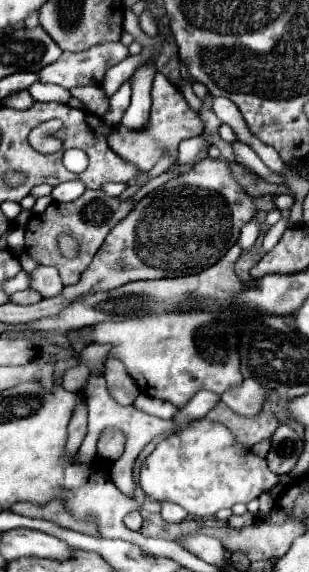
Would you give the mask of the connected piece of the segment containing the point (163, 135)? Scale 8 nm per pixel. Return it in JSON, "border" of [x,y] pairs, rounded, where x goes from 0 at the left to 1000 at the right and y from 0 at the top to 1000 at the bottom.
{"border":[[[505,129],[498,136],[498,154],[489,157],[492,185],[485,192],[485,210],[479,224],[460,224],[453,231],[427,231],[421,224],[375,220],[350,234],[350,255],[414,287],[434,287],[453,301],[485,301],[498,287],[544,266],[557,273],[557,290],[576,290],[576,252],[602,241],[647,238],[660,231],[660,213],[641,196],[628,196],[595,168],[576,161],[576,154],[544,143],[531,129]]]}

